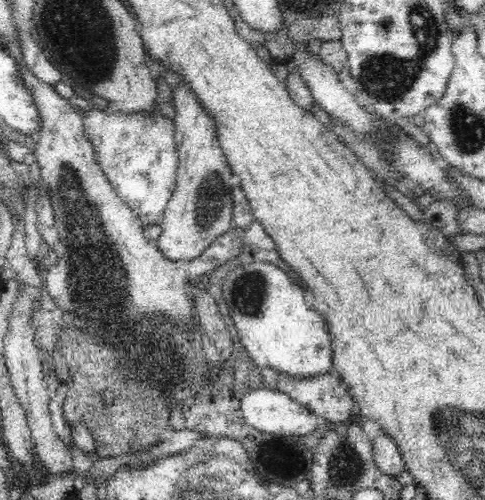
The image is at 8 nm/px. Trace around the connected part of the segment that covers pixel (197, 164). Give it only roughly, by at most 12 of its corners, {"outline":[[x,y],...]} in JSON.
{"outline":[[173,90],[179,164],[158,250],[201,256],[233,228],[218,121]]}

